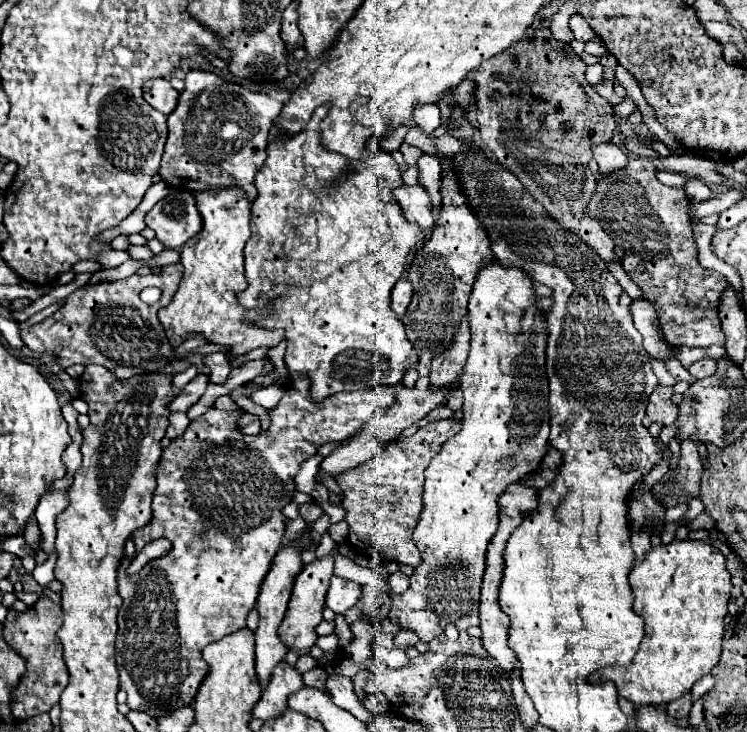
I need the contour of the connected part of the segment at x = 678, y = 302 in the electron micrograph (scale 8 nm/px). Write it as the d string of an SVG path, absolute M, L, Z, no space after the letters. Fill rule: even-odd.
M636 159L626 171L618 171L618 175L598 177L598 189L594 199L590 201L588 211L602 223L612 241L624 247L622 267L630 275L630 279L644 291L644 299L648 299L656 307L664 339L672 347L708 349L712 343L724 343L718 305L722 293L728 289L728 281L724 275L700 267L696 259L698 247L692 237L692 221L688 215L690 201L684 191L676 191L672 187L662 185L654 173L656 167L652 161Z

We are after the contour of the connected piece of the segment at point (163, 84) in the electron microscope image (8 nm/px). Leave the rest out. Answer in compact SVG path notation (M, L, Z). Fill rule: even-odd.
M150 79L142 85L144 99L160 113L170 115L178 103L178 91L166 79Z

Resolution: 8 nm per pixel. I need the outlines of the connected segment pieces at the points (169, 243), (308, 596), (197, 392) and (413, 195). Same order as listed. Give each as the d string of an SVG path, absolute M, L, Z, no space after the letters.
M168 193L146 215L146 225L154 229L156 239L166 249L180 249L188 239L202 231L202 215L196 207L194 193Z
M328 555L324 559L314 561L312 565L306 565L302 569L302 573L298 575L298 579L294 581L294 591L292 591L292 599L288 603L288 611L286 617L282 621L282 625L278 627L278 637L282 639L282 643L294 651L298 657L300 655L308 655L310 647L316 645L316 627L322 621L322 609L324 609L324 597L330 585L330 577L332 577L332 569L334 569L334 557Z
M196 375L182 391L180 395L170 403L170 411L180 411L180 413L186 413L206 391L206 385L208 385L208 377L206 375Z
M402 185L394 191L394 197L398 199L406 221L416 223L420 229L432 229L434 219L432 219L430 197L422 185L412 185L412 187Z

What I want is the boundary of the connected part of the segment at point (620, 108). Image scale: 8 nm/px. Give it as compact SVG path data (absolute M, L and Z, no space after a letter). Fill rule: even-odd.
M625 98L625 100L618 105L612 106L613 112L620 116L627 118L631 113L633 113L637 107L635 103L629 98Z

